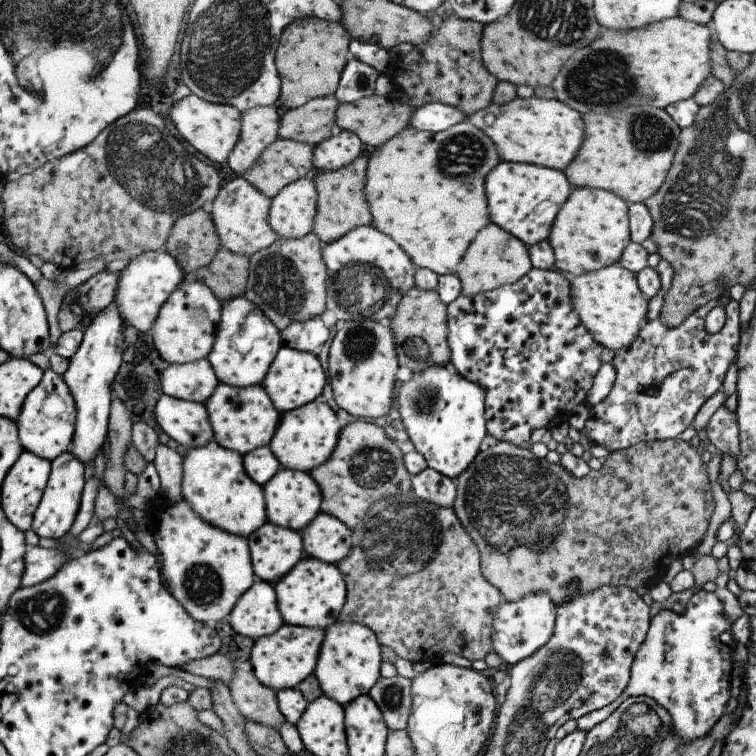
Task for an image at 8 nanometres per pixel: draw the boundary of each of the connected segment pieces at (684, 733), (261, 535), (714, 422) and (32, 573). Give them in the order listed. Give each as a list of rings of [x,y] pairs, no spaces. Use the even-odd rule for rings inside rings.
[[[697,590],[687,601],[683,612],[675,614],[675,612],[661,609],[652,617],[646,636],[633,658],[625,690],[609,705],[589,713],[579,713],[579,718],[576,720],[577,729],[587,733],[607,718],[610,712],[613,712],[627,698],[645,697],[651,698],[657,706],[663,706],[663,710],[667,712],[671,720],[675,736],[681,738],[683,742],[706,737],[707,732],[719,720],[721,714],[724,714],[725,706],[730,698],[731,656],[736,646],[737,643],[731,636],[731,623],[727,621],[719,599],[713,592]]]
[[[266,521],[246,538],[256,580],[274,585],[304,556],[298,532]]]
[[[722,405],[718,410],[709,418],[706,425],[705,434],[707,439],[713,445],[717,451],[721,453],[730,453],[735,458],[735,464],[737,464],[736,457],[738,456],[738,427],[736,426],[736,419],[734,413],[729,412]]]
[[[58,543],[53,549],[43,549],[38,545],[35,547],[27,546],[23,558],[24,570],[20,581],[20,587],[31,587],[44,582],[47,578],[53,577],[55,572],[67,561],[67,558],[71,558],[64,554],[65,547],[69,546],[65,544],[59,545]]]

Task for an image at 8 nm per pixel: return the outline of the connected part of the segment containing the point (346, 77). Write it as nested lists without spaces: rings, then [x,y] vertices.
[[[349,58],[339,76],[335,99],[338,103],[351,103],[372,96],[378,75],[371,66]]]

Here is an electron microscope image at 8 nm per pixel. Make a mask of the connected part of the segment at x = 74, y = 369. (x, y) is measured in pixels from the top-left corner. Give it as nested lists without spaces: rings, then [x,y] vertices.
[[[115,300],[109,306],[103,306],[97,314],[91,315],[89,324],[82,332],[81,343],[75,354],[68,359],[69,365],[62,375],[75,408],[75,427],[71,438],[73,448],[70,454],[83,465],[93,462],[106,442],[110,401],[113,398],[110,394],[111,382],[122,365],[124,325]]]

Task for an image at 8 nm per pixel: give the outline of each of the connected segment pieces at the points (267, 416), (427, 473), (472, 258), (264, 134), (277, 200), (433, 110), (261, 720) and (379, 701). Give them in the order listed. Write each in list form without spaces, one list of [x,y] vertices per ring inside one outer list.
[[[218,383],[204,403],[213,439],[222,448],[243,456],[251,450],[268,446],[280,418],[260,385],[231,387]]]
[[[426,467],[417,475],[411,475],[411,492],[425,500],[427,504],[439,508],[452,508],[456,494],[456,484],[453,479],[441,476],[439,472]]]
[[[493,223],[479,230],[477,236],[471,240],[454,275],[461,284],[460,295],[476,296],[484,291],[495,290],[499,286],[514,284],[531,268],[527,247]]]
[[[257,106],[240,114],[239,138],[226,160],[227,165],[237,177],[251,170],[259,154],[277,140],[280,120],[274,106]]]
[[[311,175],[287,184],[270,200],[267,222],[277,237],[297,239],[312,233],[317,192]]]
[[[435,102],[415,108],[413,114],[409,116],[408,126],[417,128],[417,130],[438,132],[465,121],[467,118],[457,108]]]
[[[235,668],[227,688],[235,709],[245,718],[268,728],[277,728],[284,722],[278,710],[276,694],[271,688],[260,684],[252,672]]]
[[[398,675],[392,678],[380,677],[369,688],[368,696],[381,712],[388,731],[407,728],[411,706],[409,679]]]

